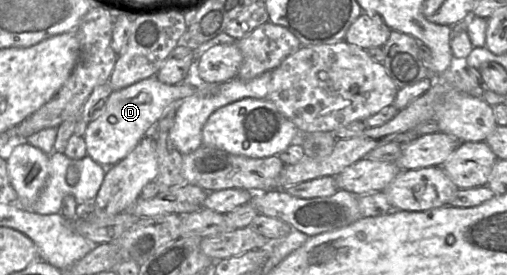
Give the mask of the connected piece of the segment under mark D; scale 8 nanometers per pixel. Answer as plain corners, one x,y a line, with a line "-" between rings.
156,76
143,79
133,85
130,85
121,90
113,91
105,104
102,113
86,128
84,140
86,144
86,152
93,161
100,164
104,168
111,167
123,160
137,144
153,130
157,121
161,118
165,109
173,102
179,99
184,99
193,95
208,96
211,95
215,87
218,85
201,86
195,88
185,83
176,85
168,85
160,82

